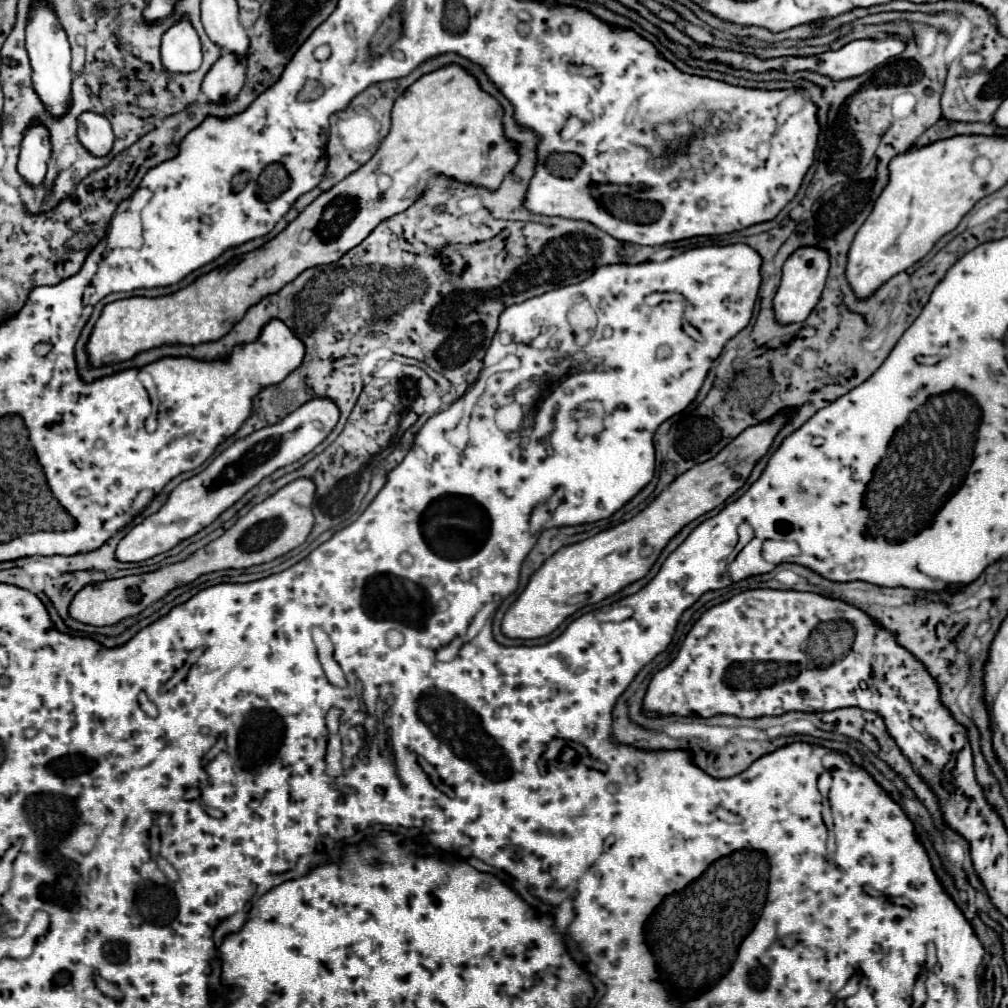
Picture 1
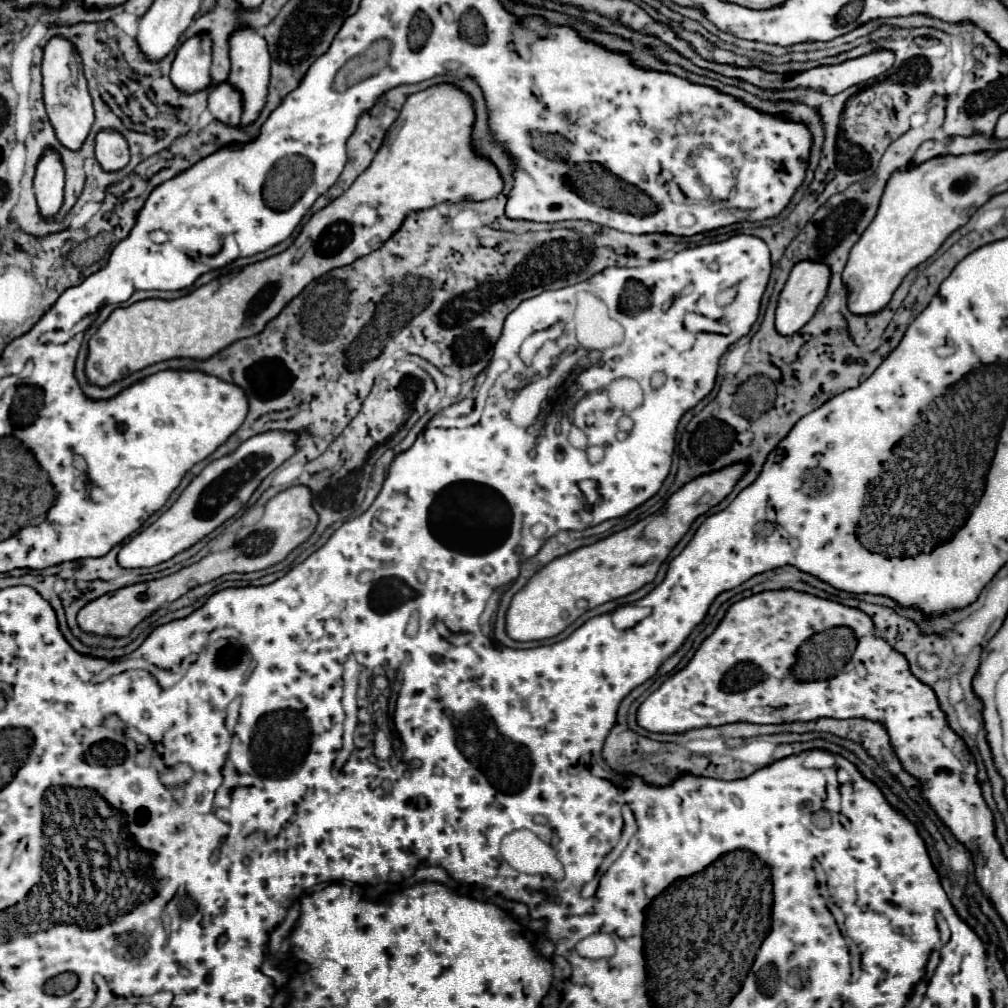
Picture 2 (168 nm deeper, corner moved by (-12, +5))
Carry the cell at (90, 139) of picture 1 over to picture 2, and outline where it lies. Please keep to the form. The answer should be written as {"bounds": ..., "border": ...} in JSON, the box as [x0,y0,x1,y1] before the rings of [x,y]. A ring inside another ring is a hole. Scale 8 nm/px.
{"bounds":[95,130,129,172],"border":[[[109,130],[97,134],[95,158],[105,172],[117,172],[129,164],[129,146],[121,134],[111,134]]]}

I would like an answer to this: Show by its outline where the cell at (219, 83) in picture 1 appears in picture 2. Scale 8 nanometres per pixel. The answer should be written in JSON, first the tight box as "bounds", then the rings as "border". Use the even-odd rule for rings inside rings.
{"bounds":[209,82,239,126],"border":[[[221,82],[215,90],[209,92],[209,112],[215,120],[227,126],[239,126],[239,94],[235,94],[235,90],[227,86],[227,82]]]}

